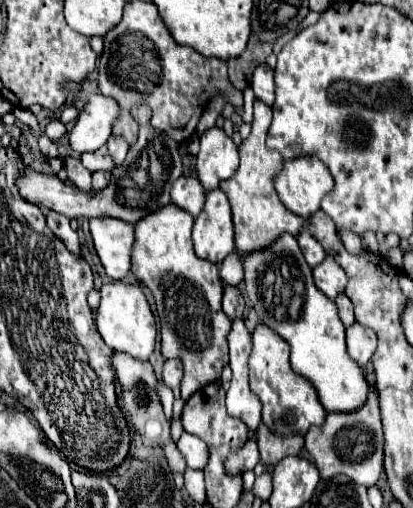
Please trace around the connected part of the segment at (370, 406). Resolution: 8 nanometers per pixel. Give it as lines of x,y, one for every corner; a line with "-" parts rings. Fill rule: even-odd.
369,384
367,402
355,412
329,412
323,426
309,428
309,442
305,434
305,450
315,460
321,478
333,478
345,474
357,484
373,488
383,476
383,426
375,384

